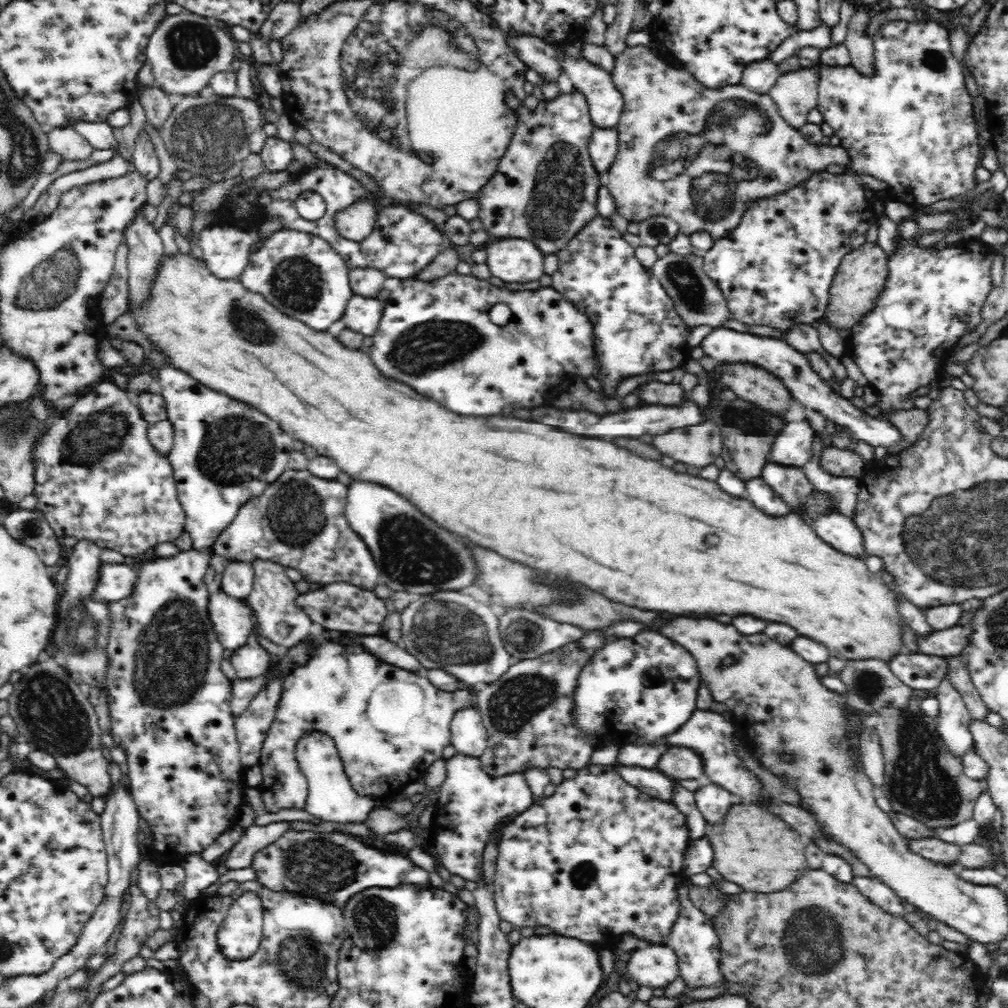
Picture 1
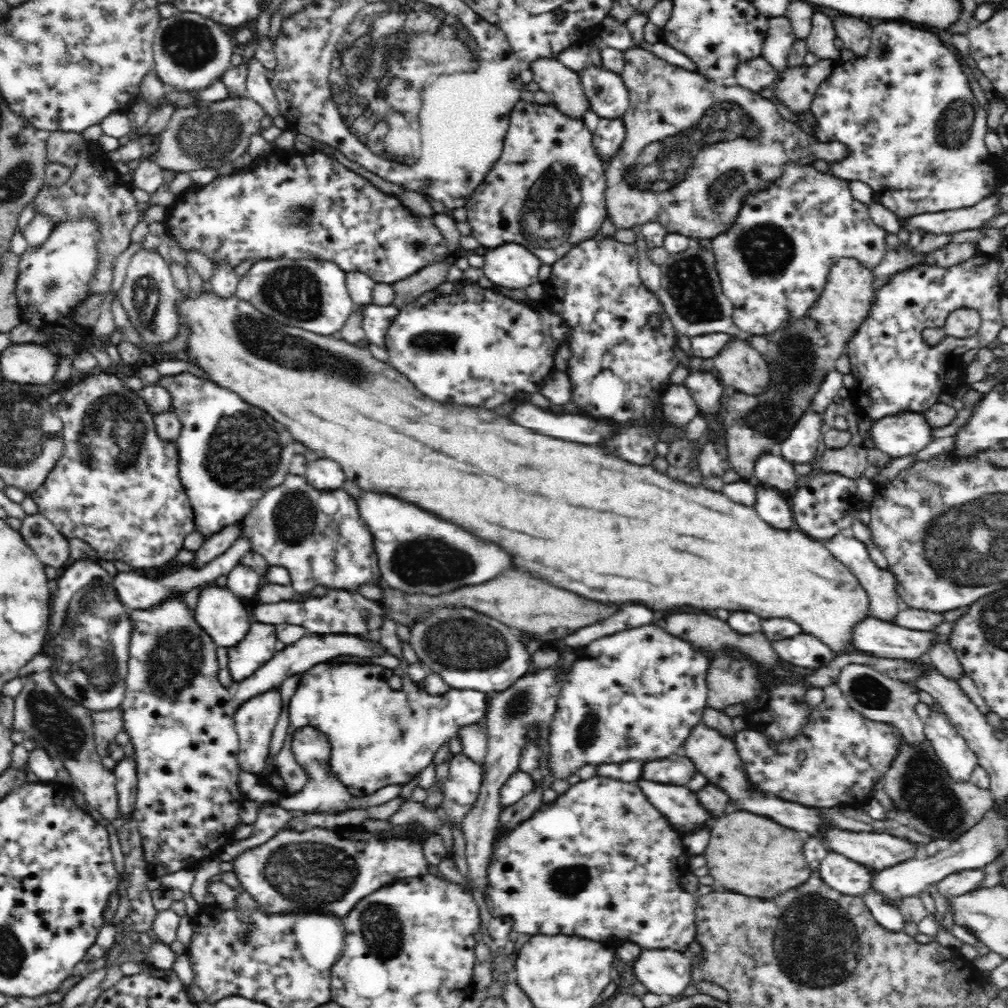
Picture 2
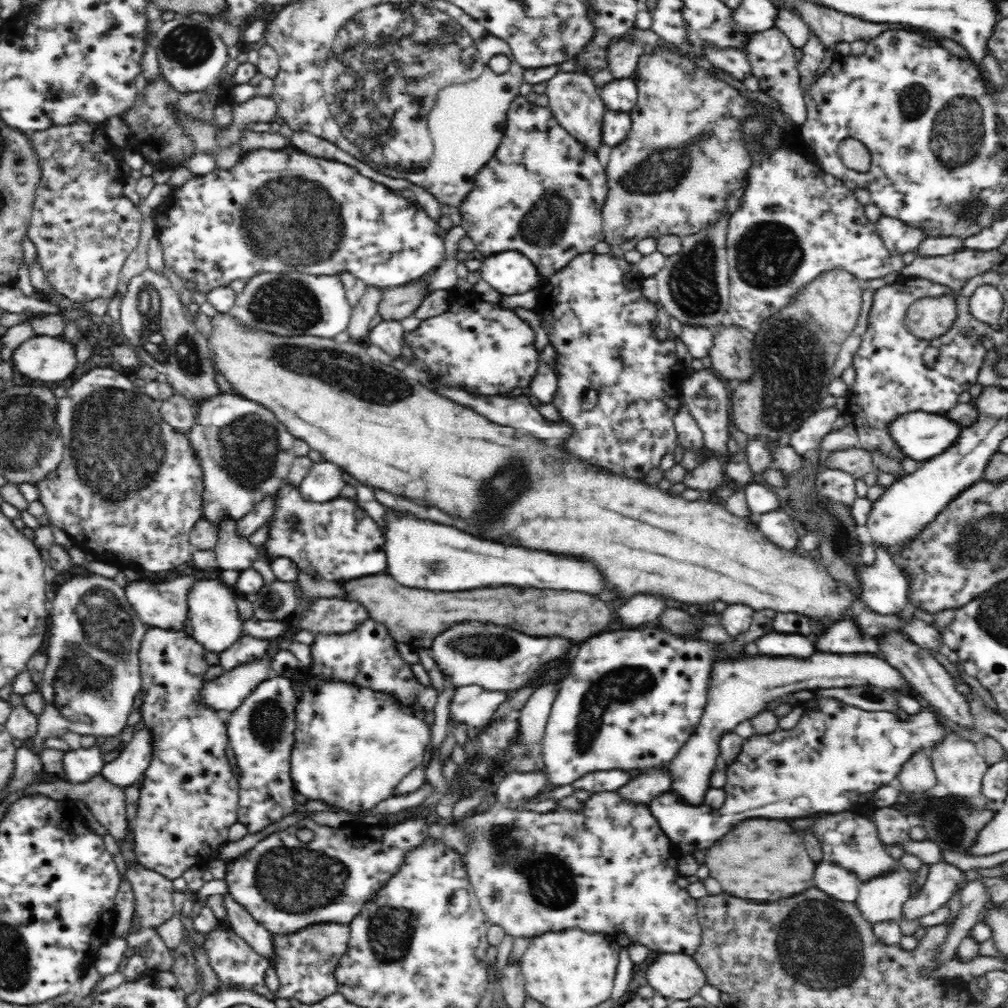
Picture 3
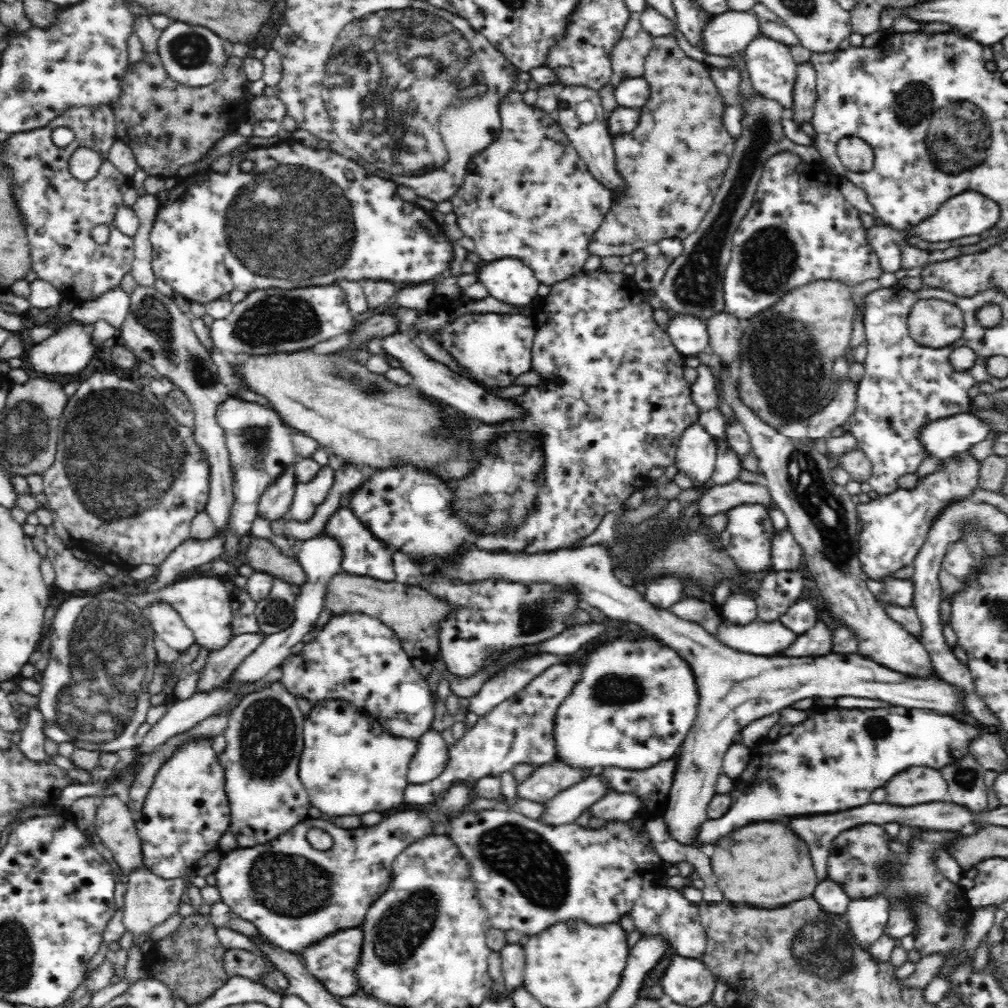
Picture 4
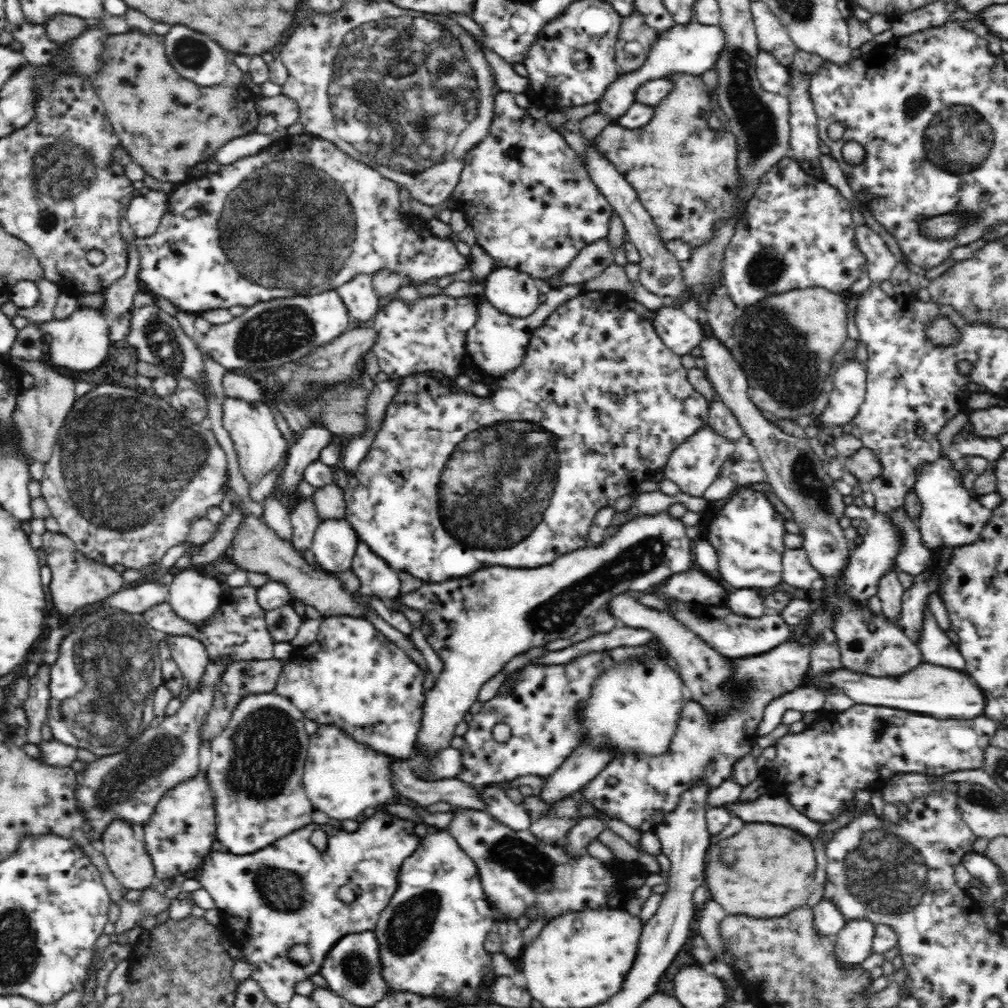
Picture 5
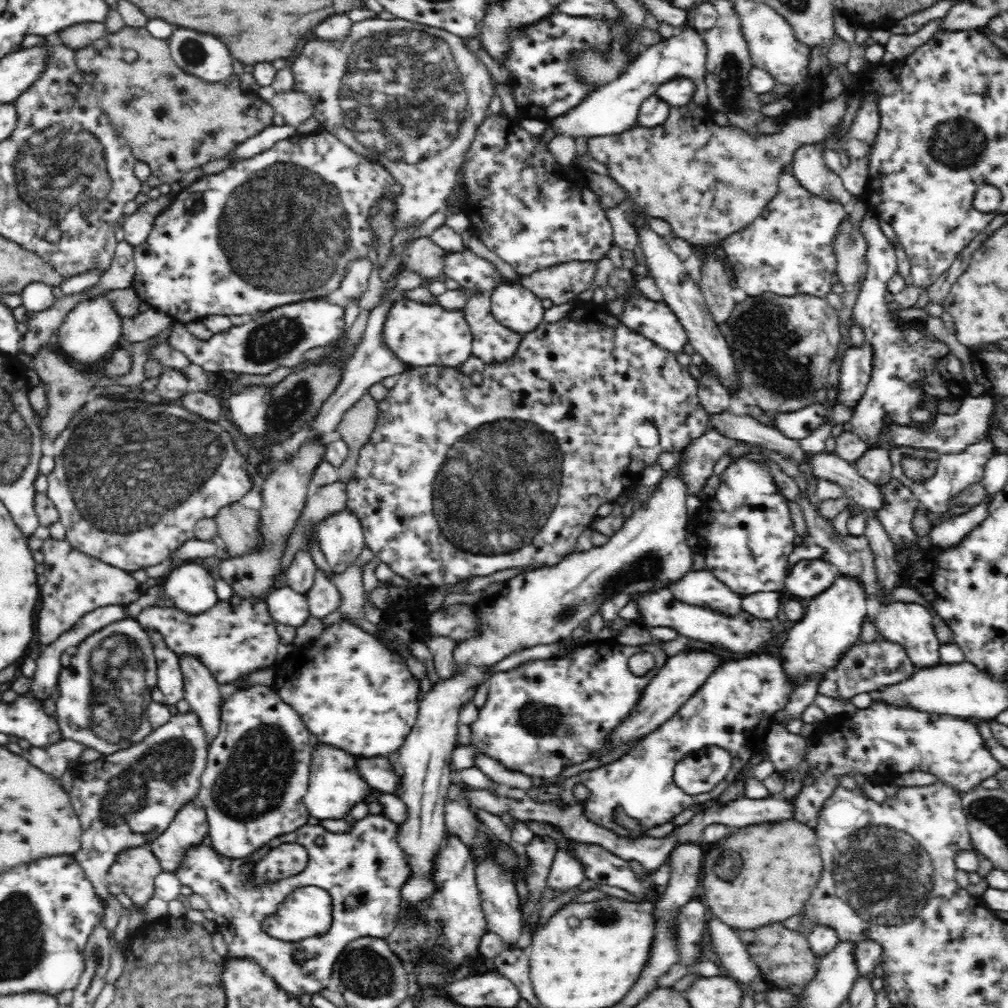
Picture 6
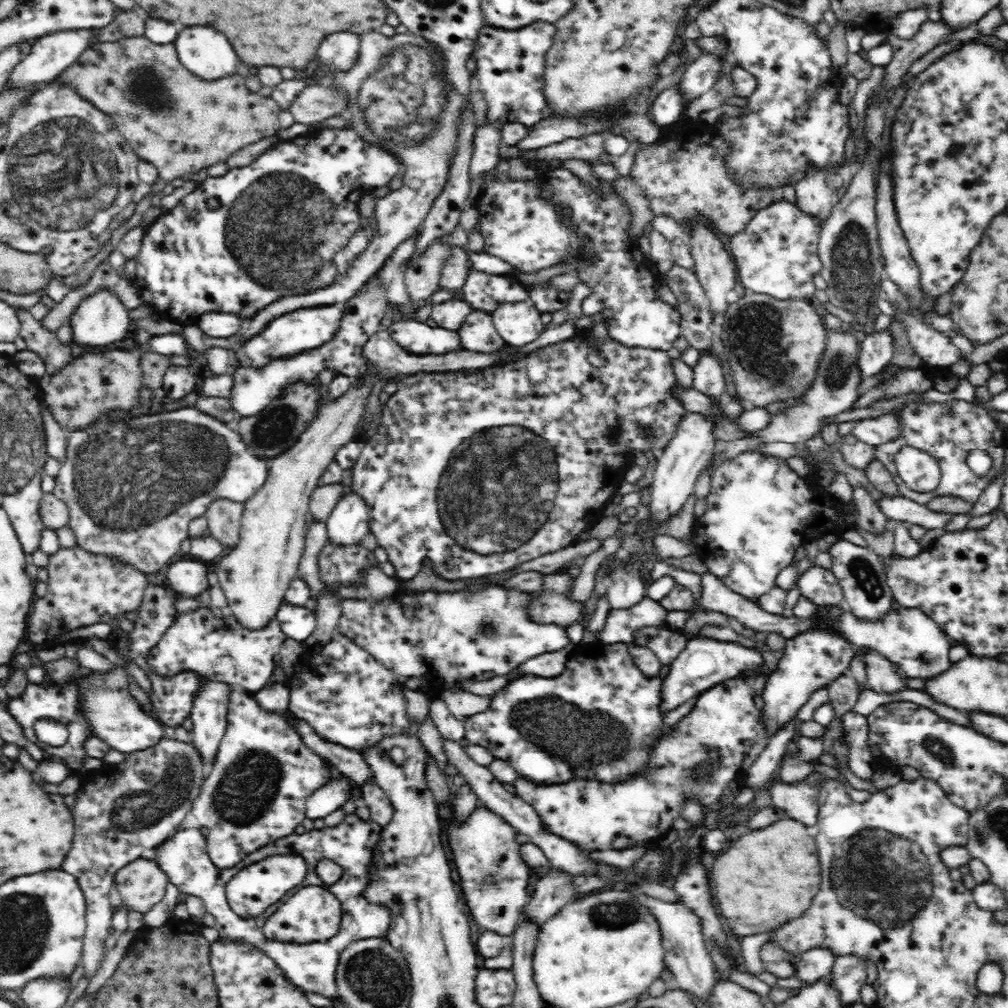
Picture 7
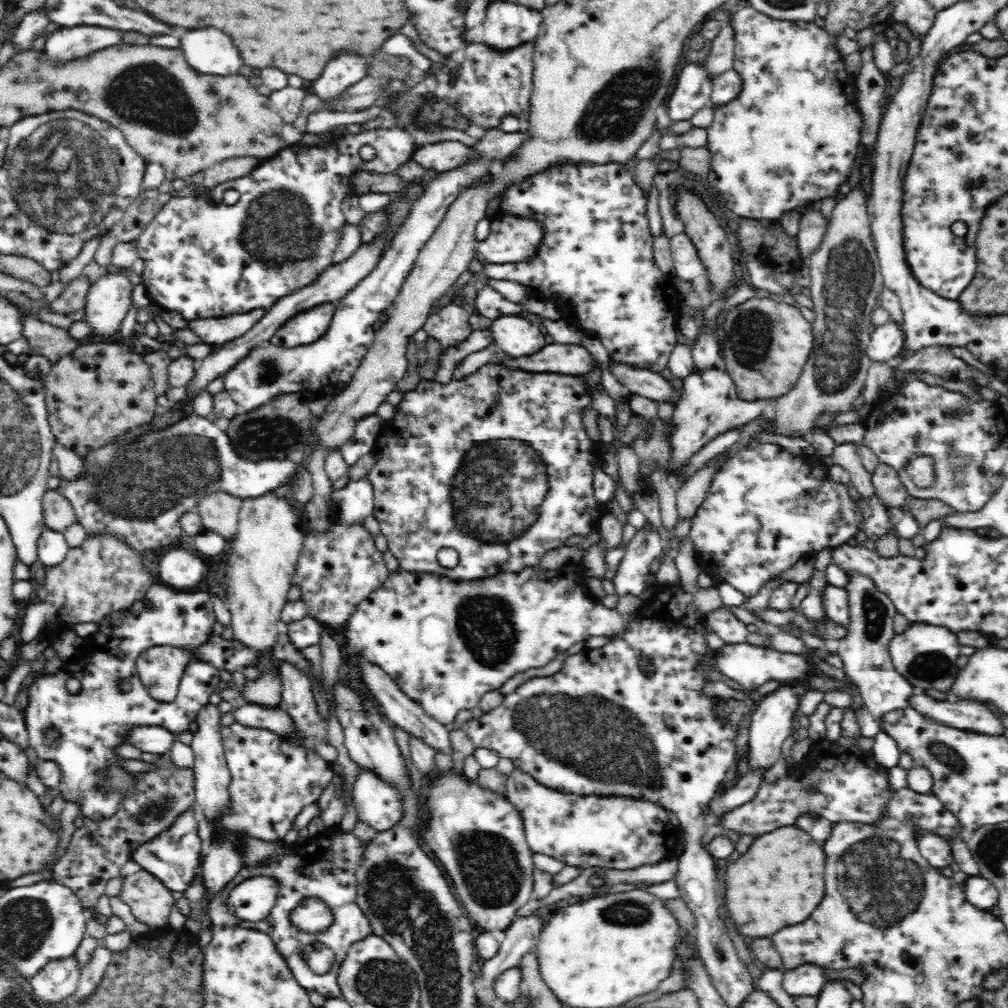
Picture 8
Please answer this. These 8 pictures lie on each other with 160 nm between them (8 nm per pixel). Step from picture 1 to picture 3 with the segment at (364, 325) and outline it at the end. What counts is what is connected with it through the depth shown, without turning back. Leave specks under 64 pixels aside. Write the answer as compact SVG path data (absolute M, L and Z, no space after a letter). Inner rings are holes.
M384 319L367 336L370 337L372 345L380 347L382 351L392 357L392 361L395 361L402 356L404 332L404 327L400 321Z

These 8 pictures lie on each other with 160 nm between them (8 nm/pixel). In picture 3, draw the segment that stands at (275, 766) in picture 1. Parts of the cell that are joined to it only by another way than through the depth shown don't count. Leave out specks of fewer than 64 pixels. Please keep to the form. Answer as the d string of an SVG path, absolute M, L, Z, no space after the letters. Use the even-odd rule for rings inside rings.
M308 679L306 682L301 682L303 688L303 694L299 698L296 705L296 730L293 732L295 736L295 743L291 752L291 777L295 784L295 790L304 794L309 800L320 800L327 806L338 808L342 812L360 812L360 810L368 810L374 808L382 800L386 800L394 796L395 788L400 784L400 781L405 775L408 774L413 768L416 768L418 764L424 762L424 752L426 752L426 746L430 744L430 727L424 722L424 719L404 711L397 701L394 701L394 697L386 695L386 693L374 691L369 688L364 688L356 685L350 685L344 682L324 682L318 681L318 679ZM470 684L456 689L450 698L449 714L456 722L466 722L470 728L481 728L490 722L498 706L510 696L506 690L485 690Z

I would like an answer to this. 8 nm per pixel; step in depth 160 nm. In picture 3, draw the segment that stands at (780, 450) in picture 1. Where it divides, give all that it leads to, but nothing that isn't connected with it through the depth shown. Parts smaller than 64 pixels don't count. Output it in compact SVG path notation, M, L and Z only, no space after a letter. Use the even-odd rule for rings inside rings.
M835 406L821 409L816 414L812 414L810 418L804 420L802 426L796 432L792 433L789 445L793 446L794 450L802 455L808 450L818 448L822 439L834 431L832 424L842 414Z

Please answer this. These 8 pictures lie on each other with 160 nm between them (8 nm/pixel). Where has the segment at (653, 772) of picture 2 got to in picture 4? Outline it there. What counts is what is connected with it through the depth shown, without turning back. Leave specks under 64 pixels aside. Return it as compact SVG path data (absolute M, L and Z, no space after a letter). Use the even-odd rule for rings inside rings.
M608 792L588 811L591 817L601 818L606 822L630 822L640 811L640 797Z

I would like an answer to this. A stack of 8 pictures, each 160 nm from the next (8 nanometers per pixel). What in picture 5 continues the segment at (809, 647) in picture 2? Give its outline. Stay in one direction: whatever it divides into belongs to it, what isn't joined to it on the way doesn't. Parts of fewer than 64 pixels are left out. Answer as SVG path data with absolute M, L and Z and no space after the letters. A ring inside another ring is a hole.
M662 594L660 596L660 599L666 603L666 611L660 611L660 612L666 612L669 614L669 616L672 616L675 618L675 620L680 621L680 623L684 624L684 627L688 627L690 631L696 632L696 635L704 641L704 643L708 643L712 649L716 649L716 652L722 653L725 657L730 658L744 658L748 656L756 656L756 654L762 654L762 652L768 652L768 650L772 650L772 648L776 648L776 646L780 646L780 644L784 644L784 642L788 642L790 640L790 634L796 634L796 630L790 630L790 626L780 618L780 616L762 616L762 618L748 618L746 616L738 616L738 614L734 614L734 612L730 612L728 608L714 608L714 606L708 606L708 608L692 608L692 603L690 602L680 602L679 600L676 600L675 598L670 598L669 594L668 596L665 596L665 594Z

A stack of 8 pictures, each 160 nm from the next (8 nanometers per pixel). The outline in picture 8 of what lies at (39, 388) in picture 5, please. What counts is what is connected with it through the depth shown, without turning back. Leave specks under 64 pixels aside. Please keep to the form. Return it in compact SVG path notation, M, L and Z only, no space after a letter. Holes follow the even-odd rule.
M23 317L23 336L32 347L34 355L46 356L53 364L71 354L78 347L77 340L69 331L60 328L52 321L42 321L34 317Z

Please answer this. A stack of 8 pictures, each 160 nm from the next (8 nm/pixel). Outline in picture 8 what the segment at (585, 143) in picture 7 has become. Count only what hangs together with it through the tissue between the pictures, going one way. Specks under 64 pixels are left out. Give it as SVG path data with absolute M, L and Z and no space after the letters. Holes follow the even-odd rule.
M438 142L429 144L413 152L413 159L433 172L446 172L464 164L470 156L470 147L460 142Z

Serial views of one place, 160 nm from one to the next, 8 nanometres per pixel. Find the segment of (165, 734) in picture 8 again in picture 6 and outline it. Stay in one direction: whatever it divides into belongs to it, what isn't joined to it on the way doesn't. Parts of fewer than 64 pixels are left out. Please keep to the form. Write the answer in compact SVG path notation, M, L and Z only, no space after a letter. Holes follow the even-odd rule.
M123 619L106 625L98 632L86 638L78 654L72 658L72 664L63 667L59 672L58 688L60 697L56 703L56 717L59 729L65 738L74 738L78 730L90 730L112 744L112 750L125 749L127 746L139 743L152 731L149 716L144 708L150 701L150 690L156 686L156 659L152 653L152 645L148 641L148 633L138 621Z

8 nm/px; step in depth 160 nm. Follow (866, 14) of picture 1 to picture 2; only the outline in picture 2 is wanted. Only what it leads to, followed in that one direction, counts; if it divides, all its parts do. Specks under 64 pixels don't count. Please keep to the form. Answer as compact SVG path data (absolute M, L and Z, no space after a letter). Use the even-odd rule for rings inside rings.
M828 10L828 17L832 19L834 33L849 48L854 56L864 56L870 48L871 30L873 23L869 20L844 15L838 11Z

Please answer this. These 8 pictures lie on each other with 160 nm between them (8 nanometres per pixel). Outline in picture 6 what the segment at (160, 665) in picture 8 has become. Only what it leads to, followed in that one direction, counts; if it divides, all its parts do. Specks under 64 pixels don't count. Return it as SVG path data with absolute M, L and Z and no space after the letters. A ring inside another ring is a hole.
M232 596L218 601L210 610L198 615L190 615L178 607L147 607L137 621L143 629L151 628L159 632L166 646L178 658L184 655L198 658L226 690L245 681L250 673L274 666L276 648L281 643L277 622L272 619L268 605L258 599L236 600Z

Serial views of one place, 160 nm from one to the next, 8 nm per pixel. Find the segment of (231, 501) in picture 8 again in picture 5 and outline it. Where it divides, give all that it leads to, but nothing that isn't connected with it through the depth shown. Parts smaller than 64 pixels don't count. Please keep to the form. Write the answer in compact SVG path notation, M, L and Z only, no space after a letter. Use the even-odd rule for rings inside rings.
M245 514L240 528L234 532L231 542L233 554L230 558L239 568L250 572L261 572L270 576L272 581L285 584L291 595L299 599L305 605L314 606L323 618L339 615L349 615L352 617L364 617L362 607L360 607L360 597L350 595L340 579L334 577L320 569L314 569L308 563L308 557L296 552L292 543L278 536L272 527L266 524L262 516Z

